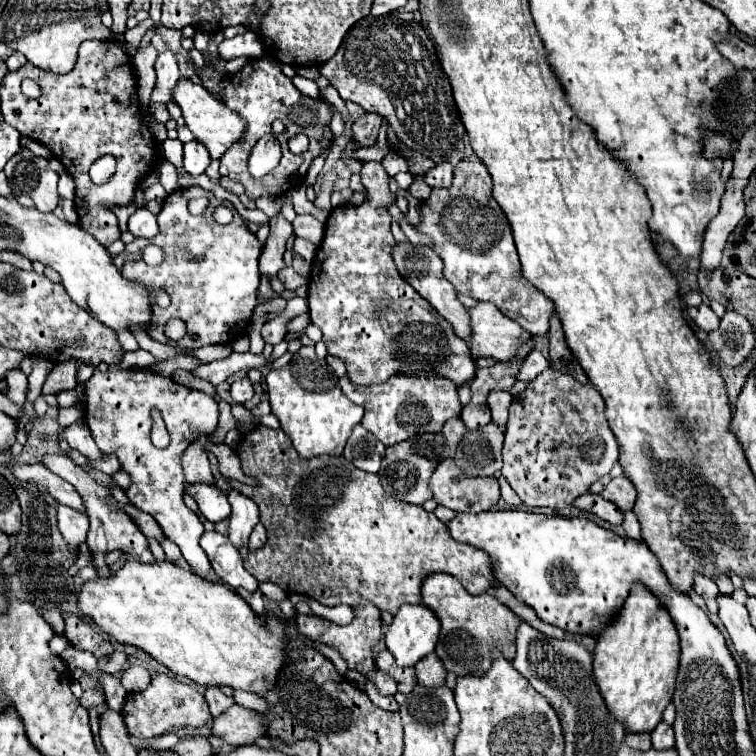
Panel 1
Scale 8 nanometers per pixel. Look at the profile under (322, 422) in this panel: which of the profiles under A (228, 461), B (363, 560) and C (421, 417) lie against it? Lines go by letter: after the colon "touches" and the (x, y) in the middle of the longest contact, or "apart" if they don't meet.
A: apart
B: touches (300, 454)
C: touches (351, 400)

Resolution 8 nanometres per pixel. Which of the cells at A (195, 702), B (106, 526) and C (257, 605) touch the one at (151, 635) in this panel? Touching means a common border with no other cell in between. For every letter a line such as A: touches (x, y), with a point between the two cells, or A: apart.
A: touches (183, 678)
B: touches (139, 560)
C: touches (249, 604)

